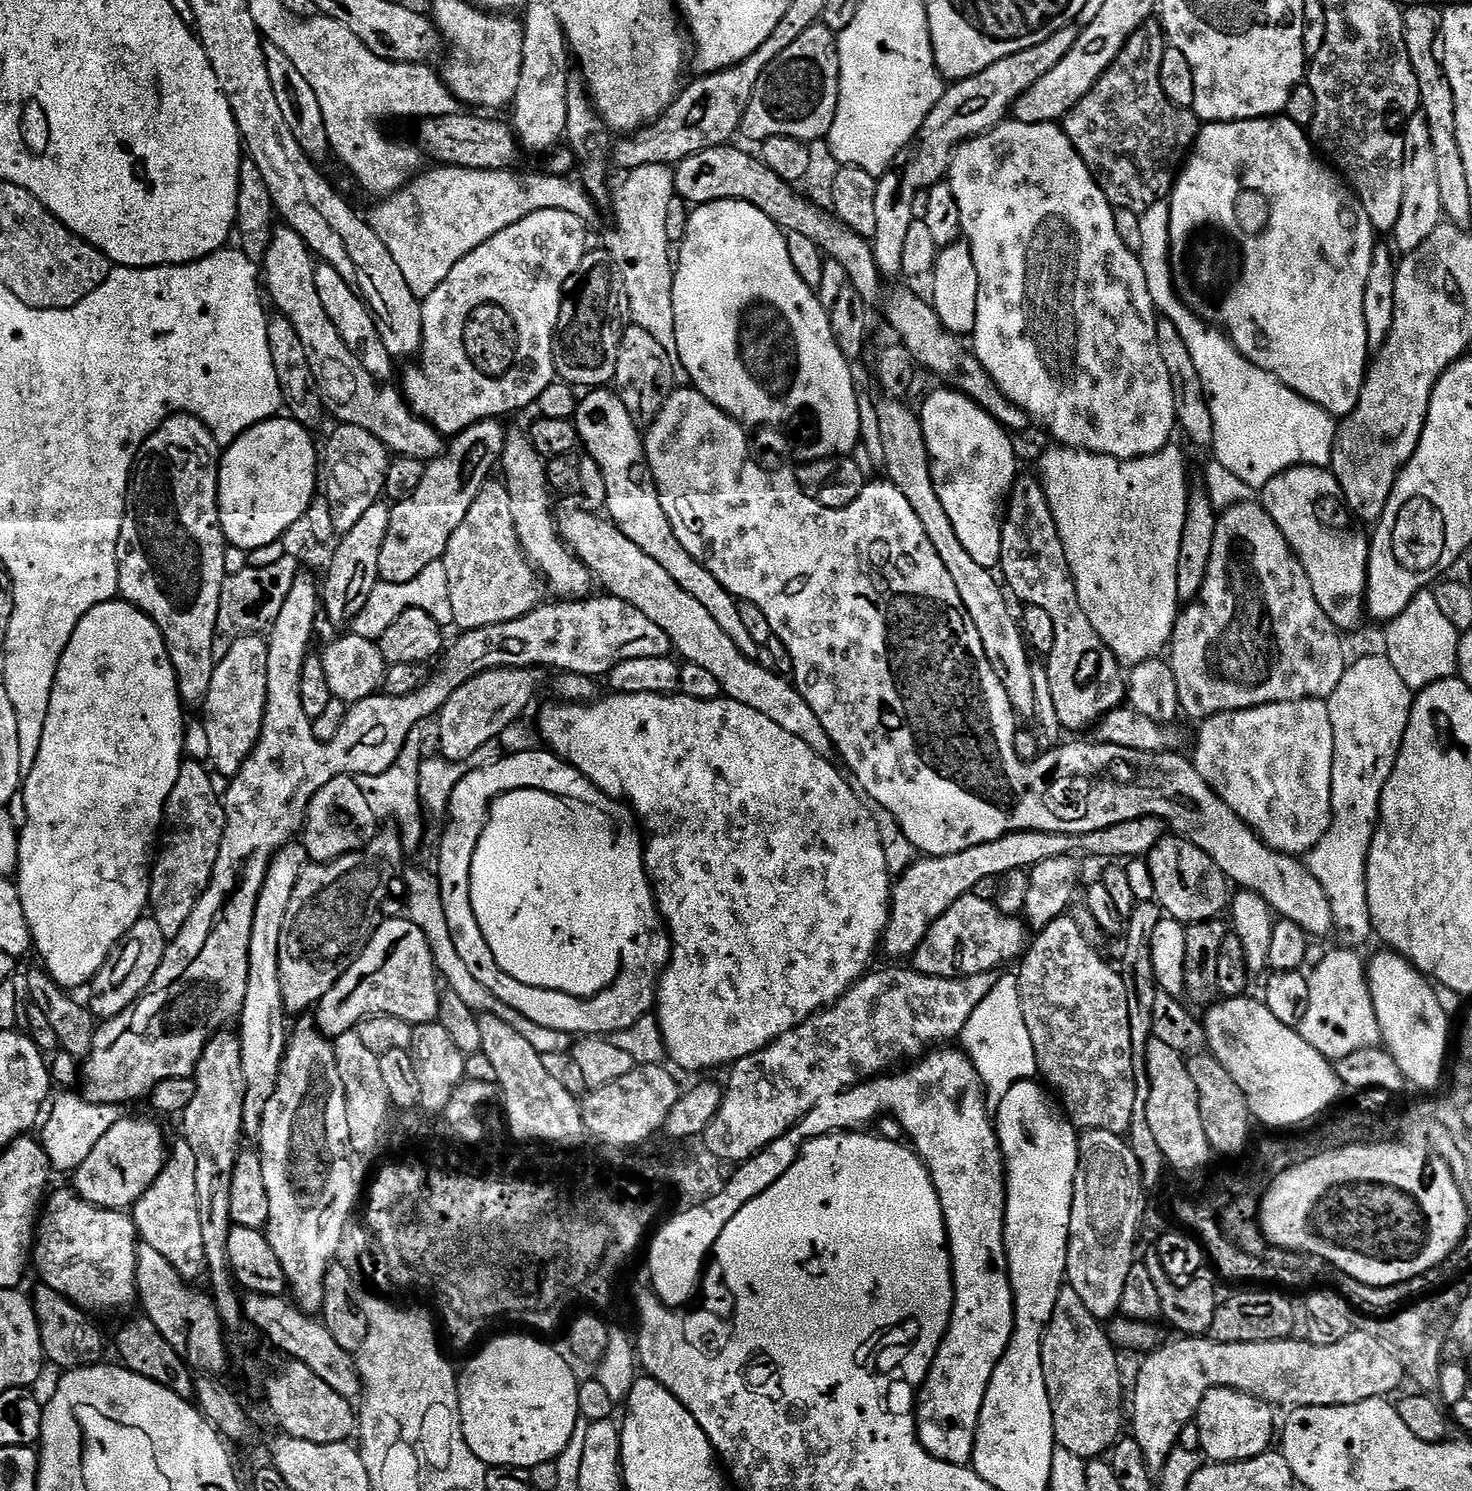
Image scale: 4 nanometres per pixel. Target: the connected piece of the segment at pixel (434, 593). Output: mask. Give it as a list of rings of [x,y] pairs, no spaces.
[[[436,560],[430,566],[426,566],[426,570],[422,570],[422,574],[418,574],[418,578],[410,582],[398,584],[380,581],[377,583],[371,591],[367,606],[363,608],[356,620],[351,621],[351,631],[355,636],[379,641],[380,636],[386,634],[390,626],[394,626],[394,618],[398,618],[398,614],[406,614],[406,610],[411,608],[426,610],[426,614],[430,614],[430,618],[434,618],[434,622],[438,622],[441,626],[453,623],[454,606],[450,606],[450,578],[446,576],[443,560]]]

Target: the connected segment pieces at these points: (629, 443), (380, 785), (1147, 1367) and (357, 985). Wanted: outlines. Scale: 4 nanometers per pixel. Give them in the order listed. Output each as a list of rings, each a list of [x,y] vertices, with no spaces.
[[[601,386],[595,390],[589,391],[586,398],[579,401],[576,408],[574,423],[576,426],[576,435],[582,448],[585,448],[587,455],[602,466],[602,474],[606,478],[606,505],[607,515],[613,524],[634,542],[634,546],[639,546],[641,550],[646,550],[658,566],[663,566],[710,614],[714,614],[714,622],[730,634],[730,638],[751,660],[759,661],[762,656],[762,646],[754,642],[747,627],[742,623],[742,617],[738,614],[738,601],[736,597],[731,596],[697,560],[690,558],[682,546],[682,542],[674,534],[674,526],[670,526],[670,518],[666,518],[666,510],[662,510],[660,501],[660,492],[656,489],[656,479],[652,477],[652,471],[648,465],[648,455],[644,449],[644,436],[641,429],[636,427],[634,418],[630,418],[626,406],[622,406],[619,396],[615,391]]]
[[[413,738],[406,742],[406,746],[400,751],[400,757],[390,766],[387,774],[382,776],[360,775],[355,777],[356,785],[369,803],[370,810],[378,820],[388,822],[390,818],[398,820],[400,840],[403,842],[405,853],[412,854],[422,844],[424,838],[424,814],[419,800],[418,780],[420,778],[420,764],[422,753],[420,754],[419,739]]]
[[[1353,1331],[1346,1338],[1342,1338],[1342,1342],[1334,1342],[1333,1344],[1314,1344],[1307,1338],[1301,1338],[1301,1340],[1296,1340],[1297,1338],[1287,1338],[1252,1342],[1226,1342],[1225,1344],[1220,1344],[1218,1341],[1205,1338],[1200,1334],[1188,1334],[1180,1339],[1184,1340],[1169,1339],[1167,1342],[1161,1344],[1156,1351],[1147,1353],[1147,1355],[1141,1359],[1144,1361],[1140,1364],[1140,1373],[1136,1376],[1136,1385],[1134,1385],[1133,1388],[1131,1385],[1130,1388],[1130,1436],[1131,1439],[1138,1442],[1138,1446],[1142,1446],[1142,1454],[1146,1458],[1149,1470],[1154,1474],[1158,1474],[1166,1466],[1166,1460],[1170,1458],[1170,1454],[1179,1445],[1180,1431],[1187,1423],[1195,1421],[1198,1406],[1210,1388],[1236,1388],[1240,1392],[1257,1396],[1259,1400],[1263,1400],[1266,1404],[1273,1406],[1279,1406],[1279,1404],[1281,1404],[1284,1410],[1291,1410],[1294,1408],[1313,1408],[1314,1406],[1322,1406],[1323,1408],[1326,1406],[1346,1406],[1347,1404],[1357,1404],[1363,1400],[1388,1398],[1393,1395],[1391,1392],[1394,1391],[1403,1380],[1406,1380],[1404,1365],[1400,1363],[1400,1357],[1396,1355],[1395,1351],[1389,1348],[1384,1341],[1378,1339],[1377,1336],[1371,1336],[1365,1332]]]
[[[389,918],[382,922],[382,926],[378,926],[366,950],[344,971],[342,978],[338,978],[336,985],[320,1000],[314,1012],[314,1020],[320,1031],[329,1038],[353,1031],[373,1016],[393,1016],[413,1026],[434,1024],[439,1021],[441,995],[442,977],[436,969],[434,954],[426,934],[418,930],[418,926],[414,926],[414,922],[410,919]]]

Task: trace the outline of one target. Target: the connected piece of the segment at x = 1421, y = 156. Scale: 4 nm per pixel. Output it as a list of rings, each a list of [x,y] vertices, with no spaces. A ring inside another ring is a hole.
[[[1415,112],[1408,119],[1407,126],[1404,127],[1404,161],[1402,162],[1402,183],[1405,188],[1402,189],[1402,214],[1398,214],[1398,226],[1394,233],[1396,239],[1395,247],[1401,248],[1401,253],[1407,254],[1418,250],[1418,246],[1422,246],[1422,242],[1426,242],[1426,238],[1430,238],[1430,234],[1434,234],[1434,230],[1438,230],[1438,226],[1445,219],[1442,210],[1442,193],[1438,187],[1438,173],[1436,160],[1434,159],[1434,142],[1430,142],[1430,126],[1426,122],[1423,112]]]

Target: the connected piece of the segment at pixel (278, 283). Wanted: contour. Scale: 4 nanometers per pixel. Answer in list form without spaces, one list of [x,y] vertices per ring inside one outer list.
[[[280,226],[273,231],[262,261],[262,280],[267,295],[269,292],[276,303],[275,311],[286,317],[294,330],[298,330],[298,338],[302,338],[306,358],[310,358],[310,370],[314,370],[314,382],[318,382],[318,394],[322,394],[325,413],[340,424],[358,426],[374,434],[374,438],[397,457],[409,456],[425,462],[436,459],[444,453],[445,437],[433,424],[427,424],[413,412],[399,387],[384,388],[388,386],[376,381],[359,355],[346,346],[342,334],[338,334],[334,322],[330,322],[322,298],[318,298],[318,286],[314,282],[316,266],[313,252],[294,229]]]

